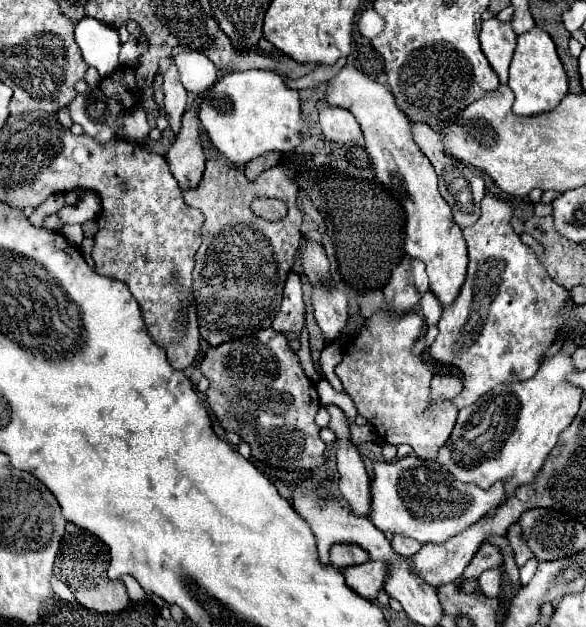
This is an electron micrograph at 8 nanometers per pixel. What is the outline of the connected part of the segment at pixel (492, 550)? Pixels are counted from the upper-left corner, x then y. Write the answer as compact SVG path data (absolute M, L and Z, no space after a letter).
M485 542L479 552L473 556L471 564L465 568L465 578L479 578L479 574L487 568L497 568L503 564L503 554L499 550L499 546L491 544L491 542Z

